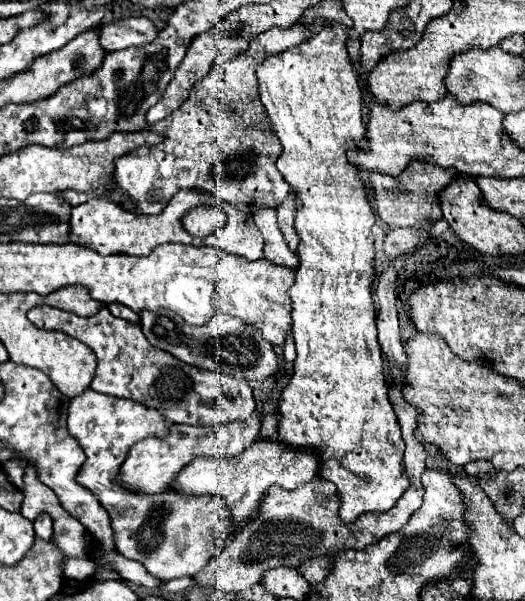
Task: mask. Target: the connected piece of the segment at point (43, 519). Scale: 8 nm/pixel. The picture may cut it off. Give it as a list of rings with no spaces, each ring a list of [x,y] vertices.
[[[39,514],[35,520],[33,520],[33,526],[35,526],[35,534],[43,540],[51,540],[53,536],[53,520],[49,514]]]

